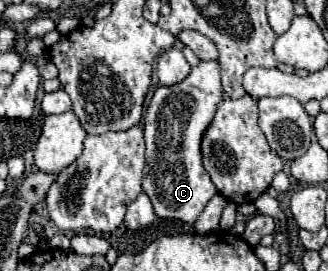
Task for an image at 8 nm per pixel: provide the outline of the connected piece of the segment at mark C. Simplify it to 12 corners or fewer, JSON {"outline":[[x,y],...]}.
{"outline":[[219,62],[159,86],[145,114],[143,192],[193,224],[217,194],[201,138]]}

